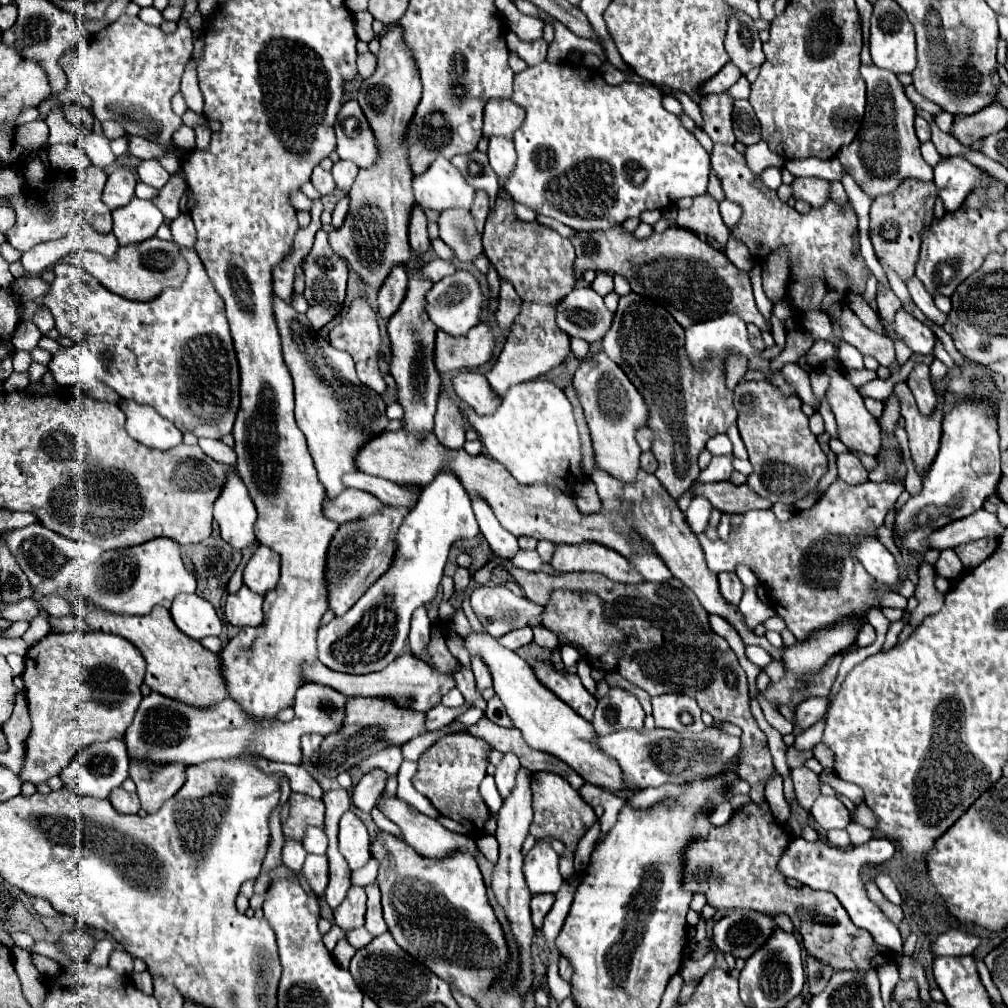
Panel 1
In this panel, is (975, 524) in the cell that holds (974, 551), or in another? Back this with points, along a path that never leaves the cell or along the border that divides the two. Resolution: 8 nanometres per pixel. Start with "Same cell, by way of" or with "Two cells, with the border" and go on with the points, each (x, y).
Two cells, with the border (955, 549), (957, 548), (957, 546), (965, 545), (969, 542), (982, 541), (984, 539), (989, 538), (994, 538), (995, 540), (998, 540)

